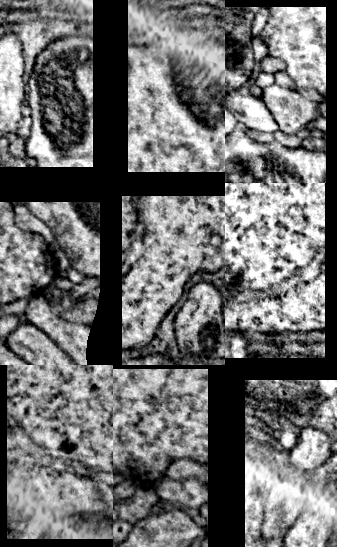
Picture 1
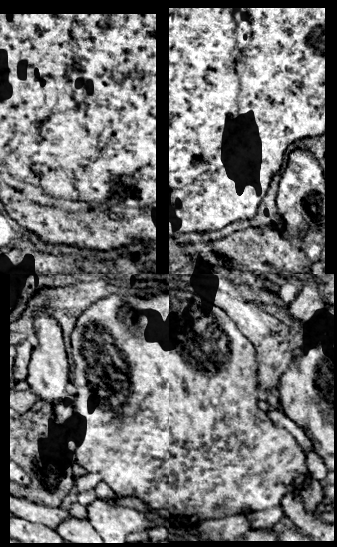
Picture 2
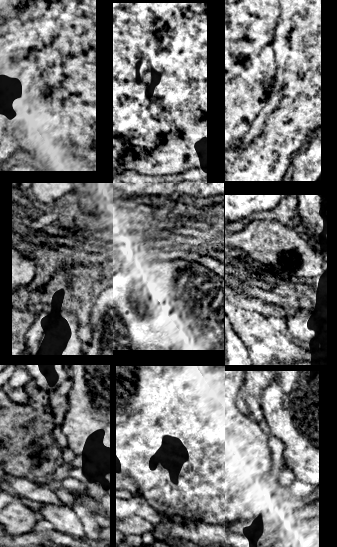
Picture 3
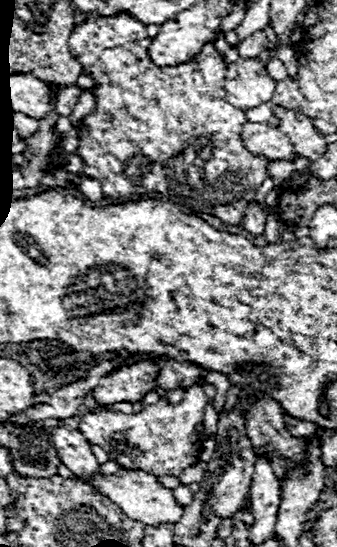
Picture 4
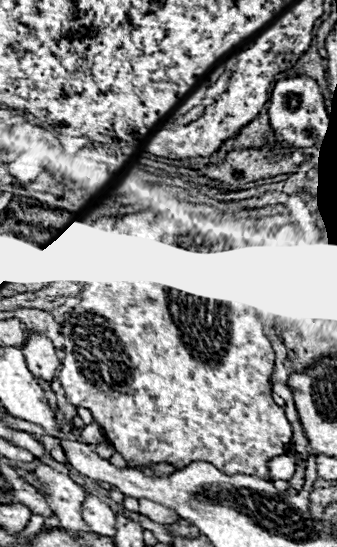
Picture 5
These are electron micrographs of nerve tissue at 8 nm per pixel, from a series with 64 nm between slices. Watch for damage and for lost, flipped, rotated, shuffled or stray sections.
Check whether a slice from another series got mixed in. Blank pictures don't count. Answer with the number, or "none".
4

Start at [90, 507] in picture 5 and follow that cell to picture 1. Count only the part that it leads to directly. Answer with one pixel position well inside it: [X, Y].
[250, 113]

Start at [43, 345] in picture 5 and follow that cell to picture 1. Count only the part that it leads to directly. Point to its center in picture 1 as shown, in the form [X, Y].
[7, 93]

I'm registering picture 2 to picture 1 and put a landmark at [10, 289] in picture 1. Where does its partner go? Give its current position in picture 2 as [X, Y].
[268, 490]

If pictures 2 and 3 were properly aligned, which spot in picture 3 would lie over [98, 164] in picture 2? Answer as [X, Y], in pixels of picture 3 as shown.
[119, 120]

